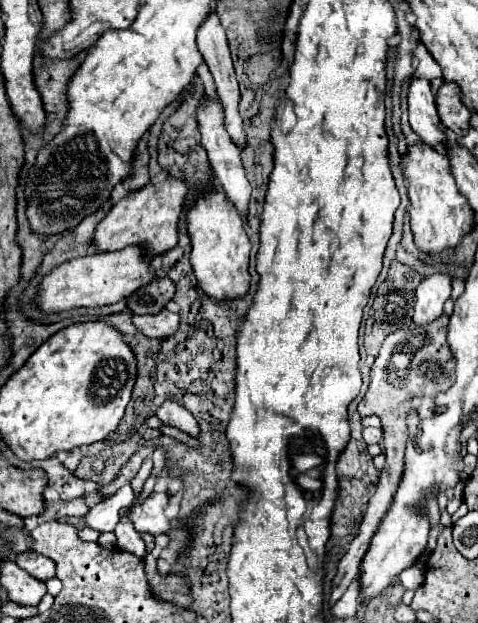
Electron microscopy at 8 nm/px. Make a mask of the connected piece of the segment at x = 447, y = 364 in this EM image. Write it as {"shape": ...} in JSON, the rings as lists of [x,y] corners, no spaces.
{"shape":[[[442,314],[438,320],[426,326],[412,326],[404,330],[396,330],[390,334],[380,348],[380,354],[374,360],[374,366],[370,370],[370,384],[366,390],[366,396],[358,404],[360,416],[370,416],[376,414],[382,420],[382,430],[384,430],[384,454],[386,454],[386,466],[380,472],[376,492],[368,502],[368,508],[364,512],[364,520],[360,522],[360,532],[352,540],[350,550],[338,564],[338,572],[332,580],[332,594],[330,594],[330,606],[334,606],[350,582],[358,576],[360,572],[360,562],[370,546],[370,538],[374,536],[380,518],[386,514],[394,490],[398,488],[402,470],[404,470],[404,448],[408,440],[408,426],[406,426],[406,416],[410,409],[418,410],[421,419],[427,418],[427,411],[435,410],[434,399],[439,392],[450,388],[454,382],[454,370],[452,370],[452,356],[446,344],[446,326],[448,326],[448,316]]]}

